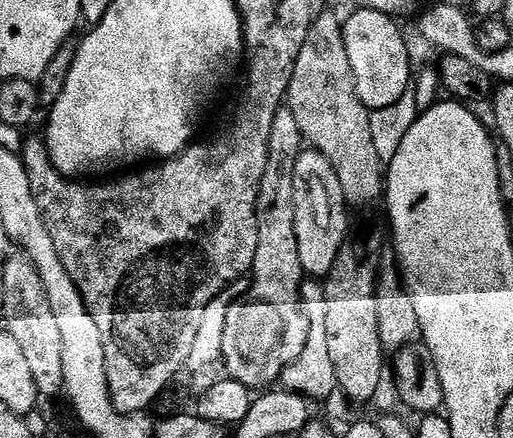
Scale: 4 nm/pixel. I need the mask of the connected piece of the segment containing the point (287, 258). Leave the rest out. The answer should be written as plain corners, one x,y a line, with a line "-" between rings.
279,117
271,125
271,141
269,142
269,165
261,182
261,197
257,203
258,212
263,216
260,220
259,249
255,255
252,278
265,279
261,283
261,296
250,303
237,303
229,311
225,337
221,354
228,378
238,379
244,387
269,389
280,380
281,374
292,363
301,359
308,345
311,317
303,309
301,303
301,287
305,281
302,261
299,260
298,239
293,229
293,186
295,185
295,165
303,150
303,136
299,130
299,121
292,117

